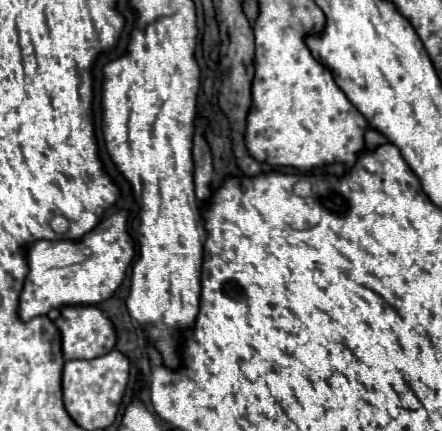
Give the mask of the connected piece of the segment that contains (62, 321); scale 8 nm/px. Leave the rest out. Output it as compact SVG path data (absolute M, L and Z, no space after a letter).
M93 305L63 307L55 325L61 331L65 359L95 359L117 343L113 321Z

